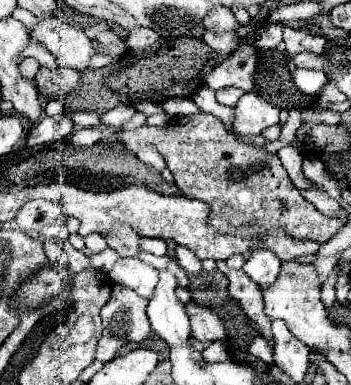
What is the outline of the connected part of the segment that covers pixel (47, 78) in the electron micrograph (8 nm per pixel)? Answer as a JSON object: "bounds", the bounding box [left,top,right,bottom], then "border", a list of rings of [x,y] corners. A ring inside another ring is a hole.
{"bounds":[36,68,80,98],"border":[[[40,68],[36,74],[36,86],[40,94],[52,98],[52,96],[64,96],[72,92],[80,82],[80,72],[68,70],[68,68]]]}

